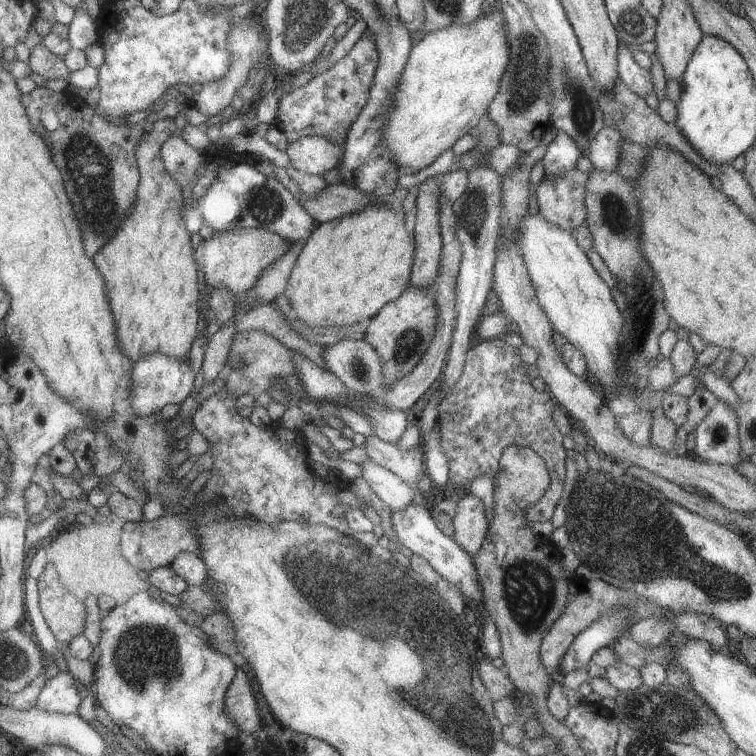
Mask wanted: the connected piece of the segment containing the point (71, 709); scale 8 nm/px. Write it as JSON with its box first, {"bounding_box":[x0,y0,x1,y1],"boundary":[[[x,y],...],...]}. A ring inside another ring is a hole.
{"bounding_box":[36,671,81,713],"boundary":[[[68,671],[48,679],[41,688],[36,707],[51,713],[78,713],[81,702],[76,686],[78,681],[78,678]]]}

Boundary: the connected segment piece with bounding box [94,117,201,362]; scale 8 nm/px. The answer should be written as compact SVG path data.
M166 117L156 121L154 127L140 137L135 152L139 168L135 203L131 211L119 222L115 235L112 235L104 248L100 248L98 254L94 256L94 262L108 286L107 292L112 312L116 316L120 346L132 362L151 355L152 352L161 352L174 359L188 359L196 334L196 325L201 318L200 284L196 275L198 268L194 258L195 248L190 239L192 233L187 229L183 217L185 203L182 199L182 190L165 169L161 157L162 143L174 136L175 130L174 119Z

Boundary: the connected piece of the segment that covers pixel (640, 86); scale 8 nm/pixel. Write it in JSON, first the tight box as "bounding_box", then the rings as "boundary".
{"bounding_box":[617,46,653,98],"boundary":[[[620,46],[617,52],[617,71],[625,86],[644,98],[653,92],[650,70],[640,66],[633,57],[628,47]]]}

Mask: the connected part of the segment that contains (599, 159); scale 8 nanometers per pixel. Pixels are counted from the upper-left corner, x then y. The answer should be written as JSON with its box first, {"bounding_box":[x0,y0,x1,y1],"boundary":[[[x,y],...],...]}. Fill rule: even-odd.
{"bounding_box":[581,125,626,172],"boundary":[[[604,125],[588,146],[581,152],[586,156],[594,167],[606,172],[615,171],[615,166],[619,159],[619,146],[626,138],[619,130]]]}

